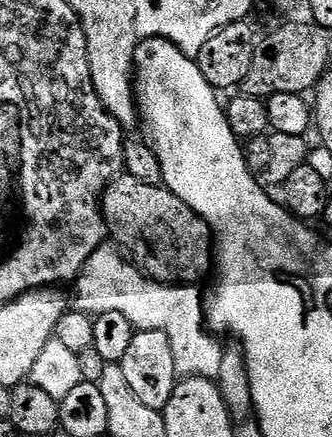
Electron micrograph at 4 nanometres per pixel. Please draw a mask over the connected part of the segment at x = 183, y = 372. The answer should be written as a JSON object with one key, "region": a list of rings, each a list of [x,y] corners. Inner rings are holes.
{"region":[[[104,243],[97,247],[97,251],[93,251],[93,255],[89,255],[73,288],[73,305],[80,313],[94,315],[105,311],[121,311],[121,315],[125,315],[125,319],[129,319],[136,330],[165,331],[173,346],[173,367],[180,378],[217,377],[225,345],[219,342],[222,340],[218,336],[209,332],[205,324],[205,301],[199,298],[194,284],[162,285],[159,281],[152,281],[135,268],[114,244]]]}

